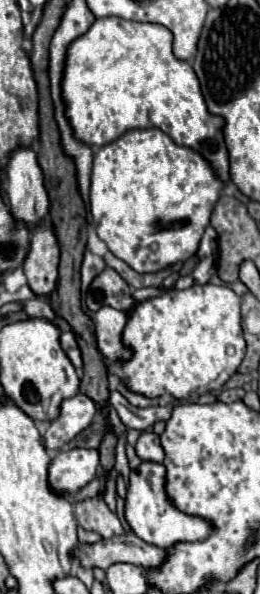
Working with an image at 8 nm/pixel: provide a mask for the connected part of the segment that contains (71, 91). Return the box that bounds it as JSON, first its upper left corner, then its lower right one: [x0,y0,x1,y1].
[62,18,230,186]

